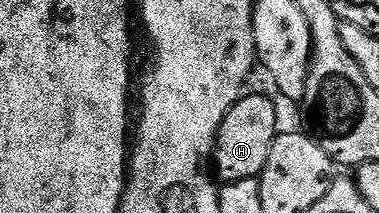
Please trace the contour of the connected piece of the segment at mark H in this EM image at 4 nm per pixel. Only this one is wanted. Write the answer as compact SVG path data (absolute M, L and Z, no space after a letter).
M258 93L252 94L251 97L250 94L244 95L228 111L228 115L222 121L218 137L214 140L212 169L217 180L225 183L236 179L261 177L264 163L268 163L268 151L272 151L272 143L279 132L277 107Z

